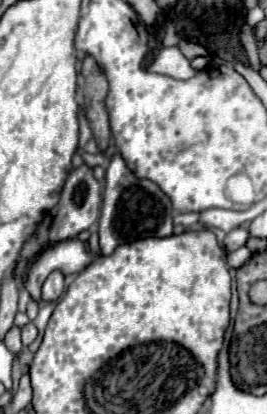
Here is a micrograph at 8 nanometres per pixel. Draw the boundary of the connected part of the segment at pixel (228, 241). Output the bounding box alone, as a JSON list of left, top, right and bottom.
[223,226,249,252]

